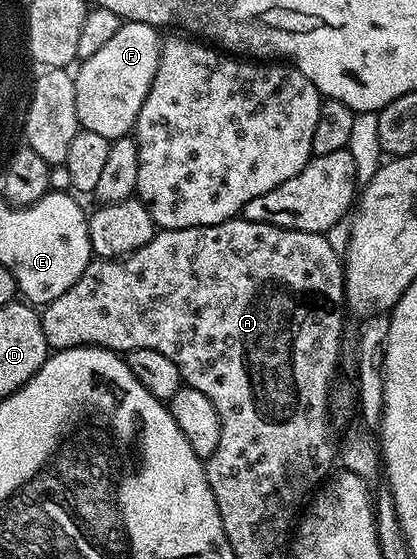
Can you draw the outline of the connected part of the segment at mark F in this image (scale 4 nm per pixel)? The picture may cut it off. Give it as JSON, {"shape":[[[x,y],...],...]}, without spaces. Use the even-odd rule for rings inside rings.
{"shape":[[[126,21],[119,25],[122,26],[111,32],[100,51],[77,66],[78,74],[72,77],[72,100],[79,126],[107,139],[125,137],[131,132],[150,90],[161,53],[159,30],[155,26],[145,21]]]}

